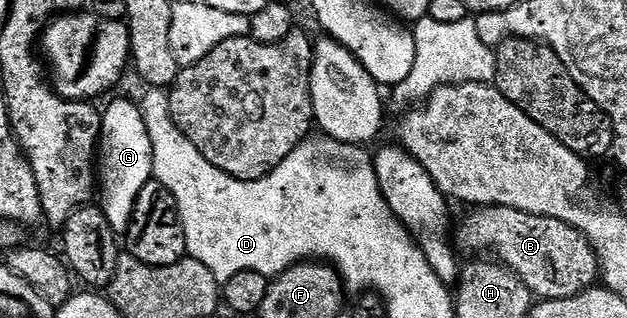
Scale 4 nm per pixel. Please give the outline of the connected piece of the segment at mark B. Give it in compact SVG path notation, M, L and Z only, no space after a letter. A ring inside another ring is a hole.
M475 206L462 219L458 227L458 241L456 243L466 251L491 251L493 258L518 275L518 280L531 291L539 300L563 299L576 297L576 293L586 291L599 282L598 255L592 249L583 235L572 225L552 217L540 217L532 213L524 213L520 209L511 207Z

